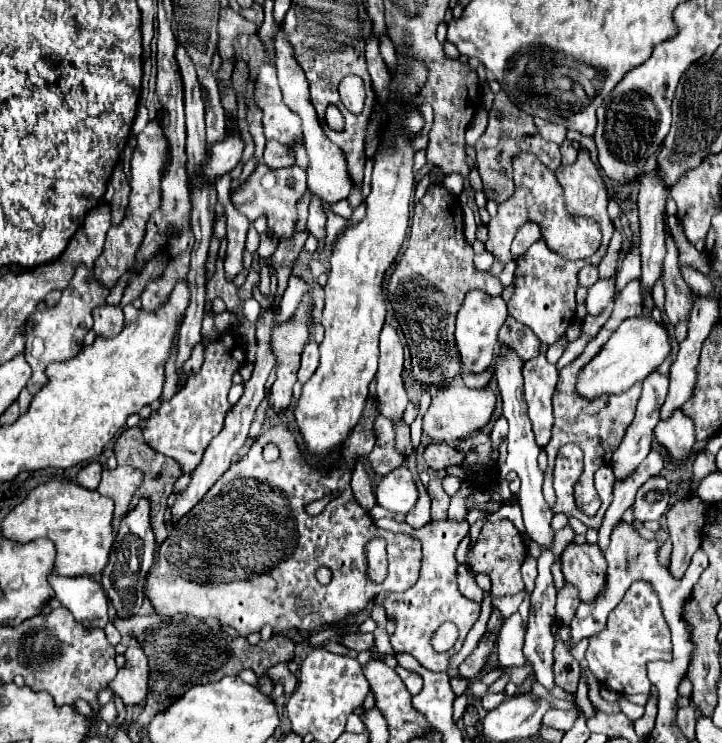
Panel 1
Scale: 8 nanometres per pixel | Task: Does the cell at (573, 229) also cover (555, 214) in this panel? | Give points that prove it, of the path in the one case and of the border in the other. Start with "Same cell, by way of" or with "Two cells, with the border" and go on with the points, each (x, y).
Same cell, by way of (561, 224)

